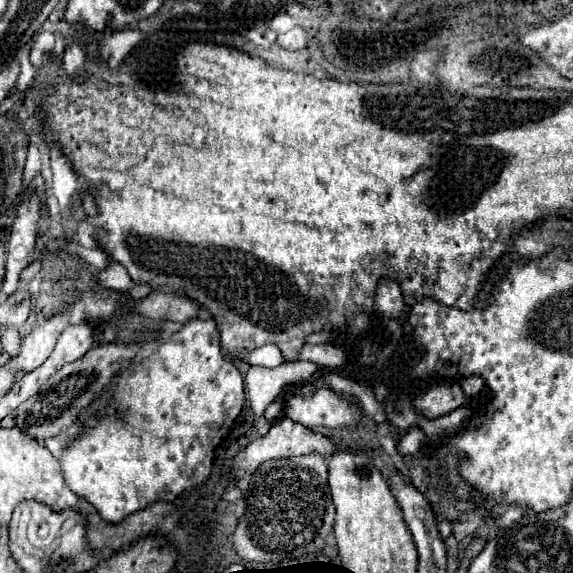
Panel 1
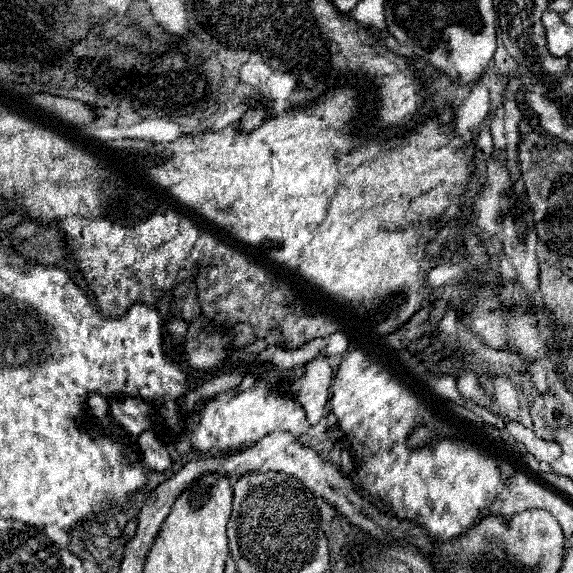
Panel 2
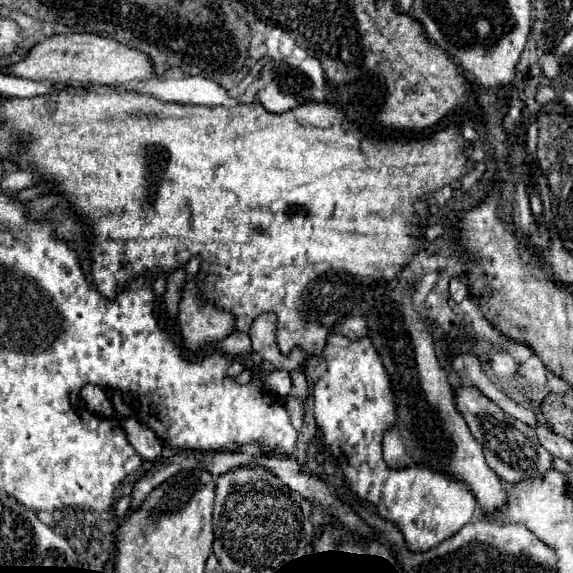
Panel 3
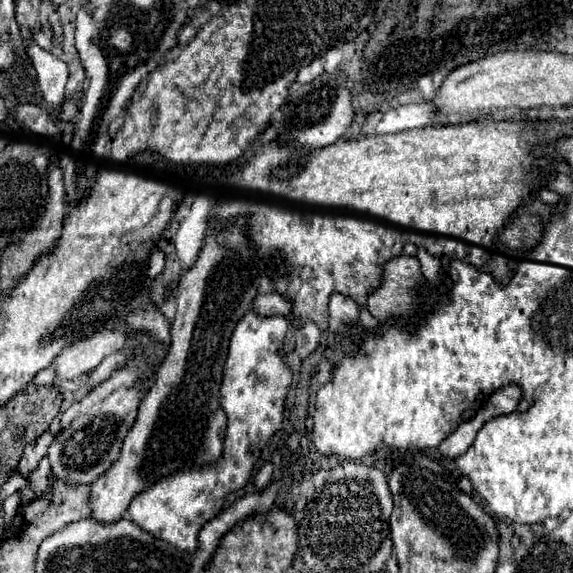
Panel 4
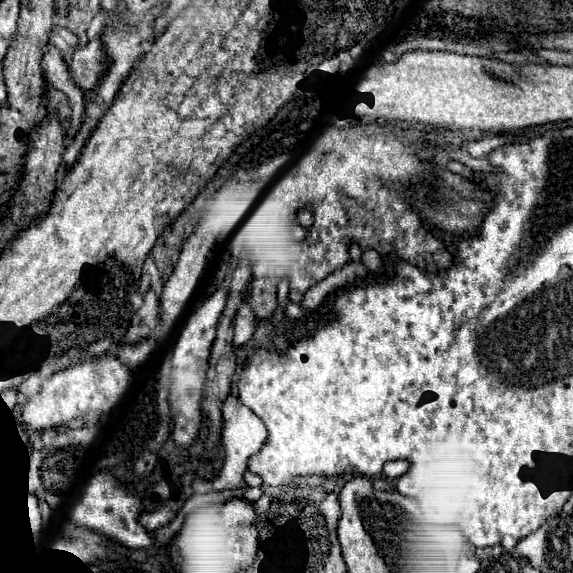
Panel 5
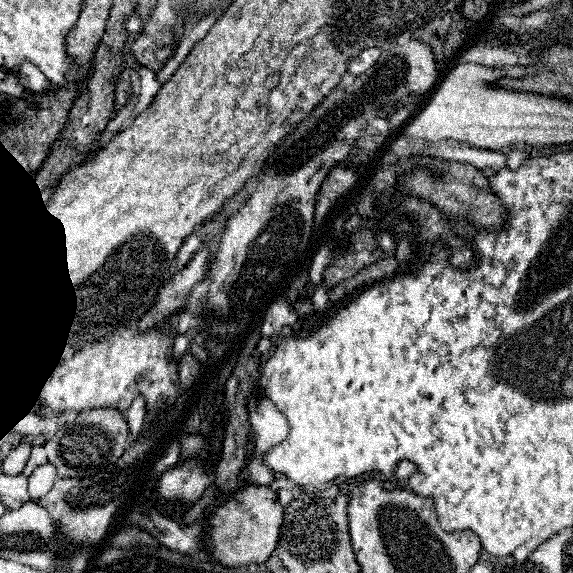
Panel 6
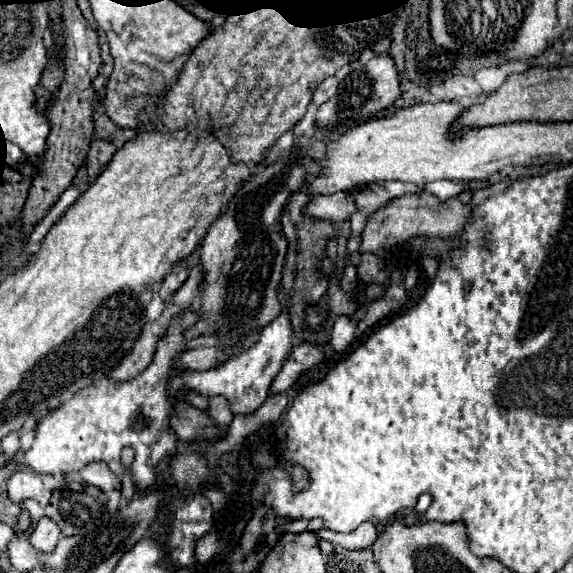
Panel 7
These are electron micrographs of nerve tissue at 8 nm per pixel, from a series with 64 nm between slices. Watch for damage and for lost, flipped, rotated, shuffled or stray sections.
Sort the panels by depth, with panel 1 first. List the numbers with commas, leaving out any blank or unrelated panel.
1, 2, 3, 4, 5, 6, 7

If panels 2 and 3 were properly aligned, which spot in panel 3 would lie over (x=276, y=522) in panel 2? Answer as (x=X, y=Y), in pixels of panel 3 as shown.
(x=258, y=518)

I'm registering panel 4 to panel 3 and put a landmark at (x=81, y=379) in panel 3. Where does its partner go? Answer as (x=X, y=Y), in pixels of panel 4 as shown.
(x=525, y=377)

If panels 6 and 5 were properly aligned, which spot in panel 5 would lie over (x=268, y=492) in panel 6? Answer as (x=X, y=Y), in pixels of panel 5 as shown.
(x=250, y=498)

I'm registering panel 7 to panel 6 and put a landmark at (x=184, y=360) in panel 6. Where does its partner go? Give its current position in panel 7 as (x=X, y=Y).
(x=172, y=405)

